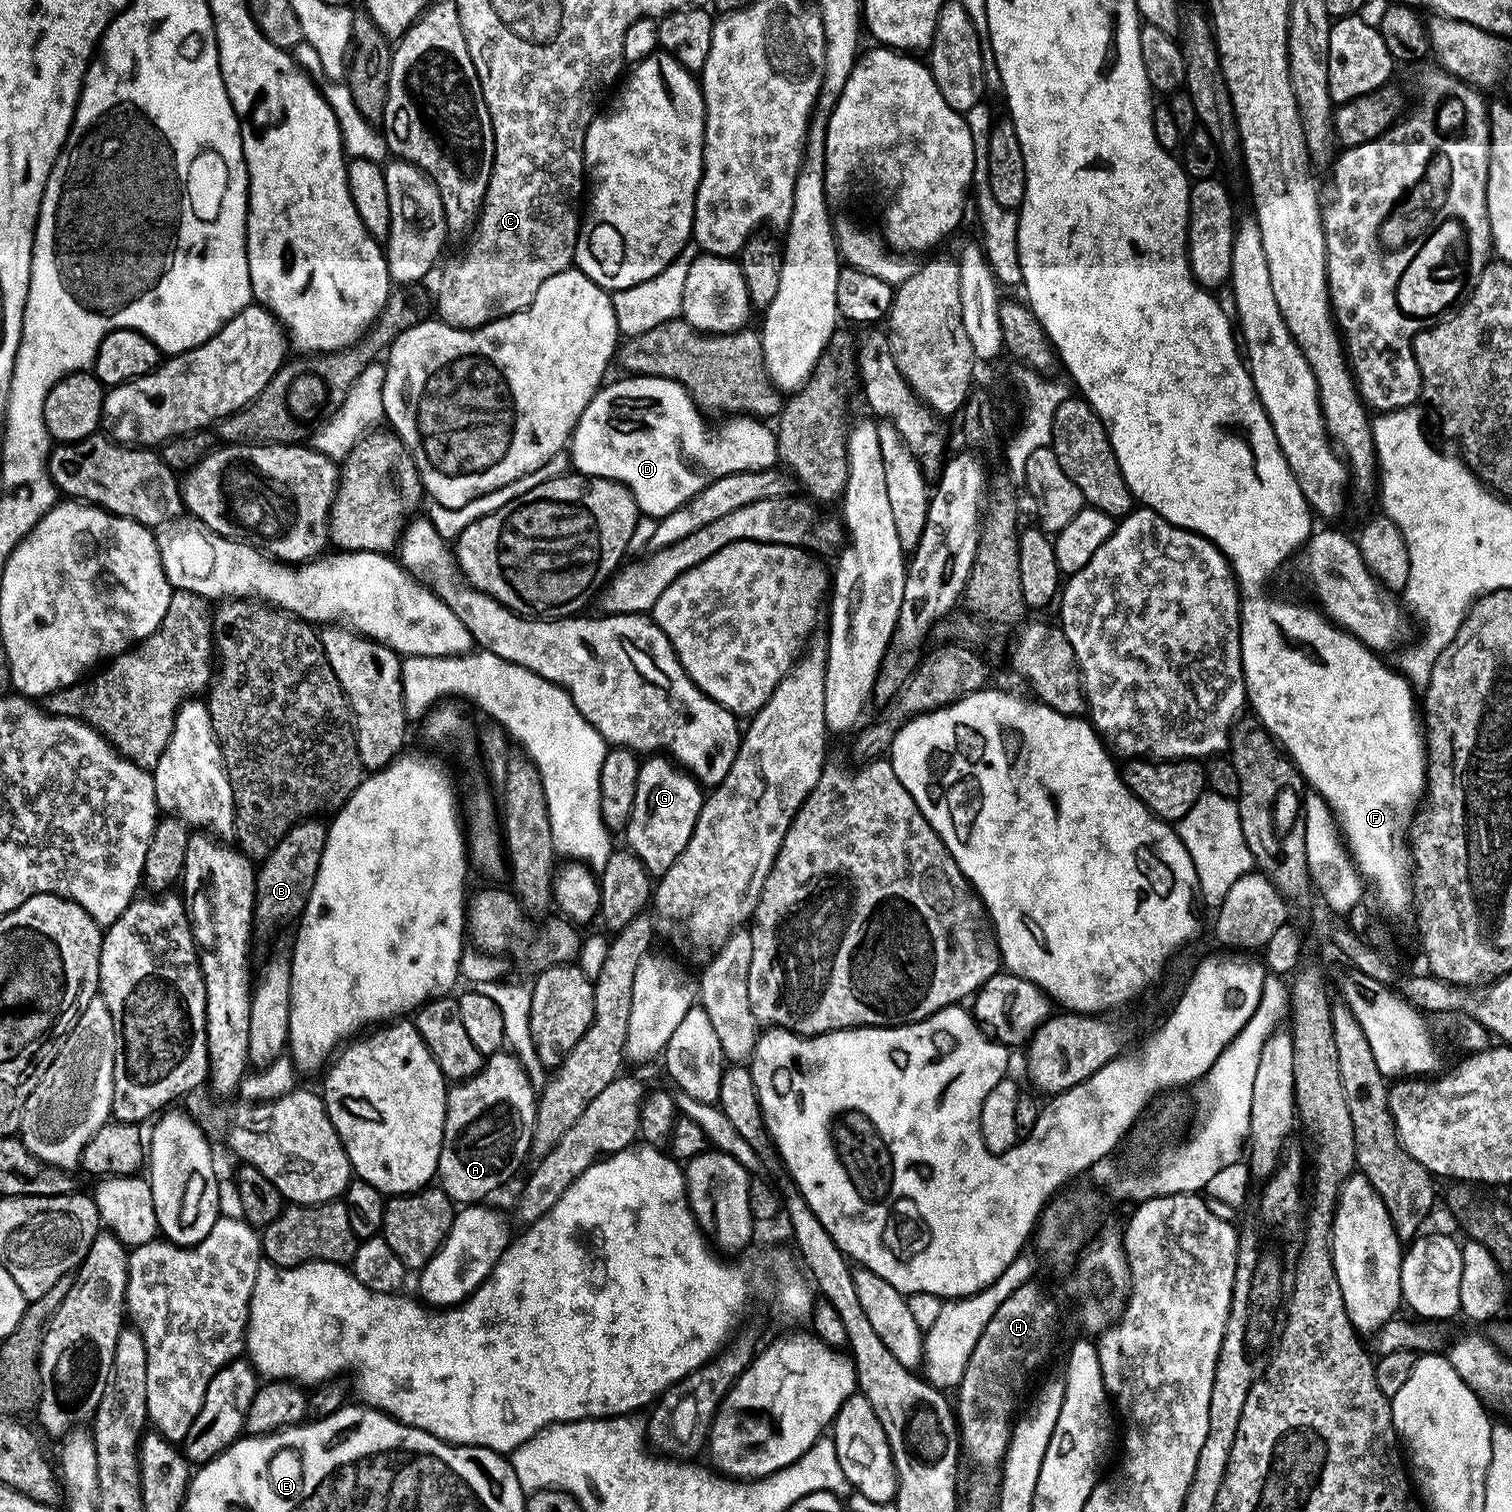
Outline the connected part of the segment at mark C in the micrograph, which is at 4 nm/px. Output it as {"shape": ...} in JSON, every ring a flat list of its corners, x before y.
{"shape":[[578,132,578,142,576,142,576,150,564,150,564,156,556,156,556,160,552,162,552,166,550,166,550,170,542,170,542,174,538,174,536,178,530,178,530,180,534,180,534,186,538,186,538,188,534,188,534,190,532,190,532,184,528,184,528,182,526,182,526,184,524,184,524,182,520,182,520,184,502,184,502,182,500,182,500,178,502,178,502,176,498,176,498,178,496,178,493,172,490,174,490,186,488,187,488,189,486,190,486,194,484,195,484,205,480,207,480,218,479,220,476,221,475,229,471,233,470,239,467,241,467,243,469,242,468,249,465,250,464,256,458,257,457,260,450,261,449,264,446,265,444,269,442,269,443,267,439,269,439,272,441,271,440,285,437,286,436,288,437,293,435,292,435,295,438,297,438,300,439,300,438,295,440,295,441,302,444,303,446,307,448,307,449,316,446,316,446,323,450,327,481,328,482,326,486,326,490,322,494,322,498,318,506,318,510,314,514,314,515,312,521,312,523,308,528,308,530,306,530,302,534,302,534,294,538,294,538,286,542,286,542,282,546,282,546,278,554,278,554,274,558,274,562,270,566,270,567,268,573,267,573,264,576,258,576,236,578,233,580,233,580,226,582,223,581,209,578,210,576,209,576,207,578,207,579,204,581,207,582,197,585,195,585,192,586,192,586,169,584,167,584,139,585,138,586,138,586,132]]}

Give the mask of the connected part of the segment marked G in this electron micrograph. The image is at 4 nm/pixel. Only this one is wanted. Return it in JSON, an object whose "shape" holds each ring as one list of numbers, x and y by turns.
{"shape":[[652,754,641,763,638,770,638,790,634,790,634,810,628,819,626,829,627,847,646,866,649,876,659,878,674,866,674,862,686,850,690,838,694,834,694,826,698,822,698,814,702,810,705,793,694,777,688,775,675,760,664,754]]}

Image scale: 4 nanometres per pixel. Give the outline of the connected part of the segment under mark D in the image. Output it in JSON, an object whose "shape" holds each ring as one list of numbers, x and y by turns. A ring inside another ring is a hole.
{"shape":[[635,374,629,375,627,378,628,380,616,380,611,384,611,382,605,383,603,387,601,387,600,391,596,392,594,394,594,398,592,401,588,403,586,406,586,410,582,410,582,418,579,420,579,422,576,423,576,428,574,431,572,431,572,438,570,441,570,452,572,448,572,460,570,456,570,464,575,471,579,472,582,476,601,476,602,478,606,478,607,480,615,480,617,484,624,484,626,487,629,488,630,491,634,494,634,502,639,506,641,513,645,516,651,516,655,518,659,518,662,516,669,516,671,512,674,510,678,510,682,507,684,503,688,500,694,499,694,497,702,491,702,489,705,488,706,485,714,483,715,480,718,478,722,478,726,474,738,474,739,472,761,472,762,470,766,470,767,468,776,468,778,464,778,457,776,454,776,433,773,431,771,427,767,428,765,421,760,418,753,418,751,416,746,416,743,414,732,414,727,417,728,420,725,422,724,425,721,426,721,428,711,428,710,425,707,424,704,419,706,419,705,413,700,409,696,403,692,400,692,395,687,392,683,388,682,385,680,385,678,382,674,382,670,378,658,378,657,376,637,376]]}

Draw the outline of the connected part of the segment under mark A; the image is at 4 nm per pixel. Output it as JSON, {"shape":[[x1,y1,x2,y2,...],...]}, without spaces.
{"shape":[[508,1050,487,1057,484,1065,468,1080,461,1080,449,1087,442,1150,438,1158,438,1184,453,1205,467,1206,483,1201,483,1196,498,1191,519,1170,520,1163,529,1159,532,1131,536,1129,537,1099,537,1089,533,1088,520,1059]]}

